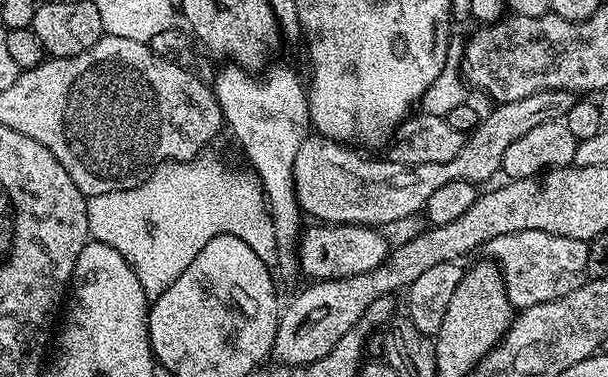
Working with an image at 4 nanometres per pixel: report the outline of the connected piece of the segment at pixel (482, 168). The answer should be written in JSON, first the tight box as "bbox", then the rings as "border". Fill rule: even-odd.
{"bbox":[294,90,576,228],"border":[[[537,90],[532,96],[524,96],[520,100],[511,102],[499,102],[493,107],[490,115],[483,117],[478,126],[471,130],[465,139],[463,147],[452,160],[442,164],[416,164],[406,166],[404,163],[384,160],[377,162],[374,158],[365,158],[357,149],[349,145],[333,142],[330,138],[323,138],[321,134],[314,132],[300,144],[300,152],[296,152],[294,161],[294,195],[300,204],[303,215],[310,214],[315,223],[329,224],[331,226],[372,226],[375,228],[387,228],[392,222],[400,222],[412,214],[421,215],[425,211],[428,199],[444,184],[452,184],[452,180],[464,180],[475,184],[483,184],[502,168],[504,148],[520,140],[536,124],[545,122],[557,122],[565,119],[566,113],[576,101],[575,95],[569,90]]]}

